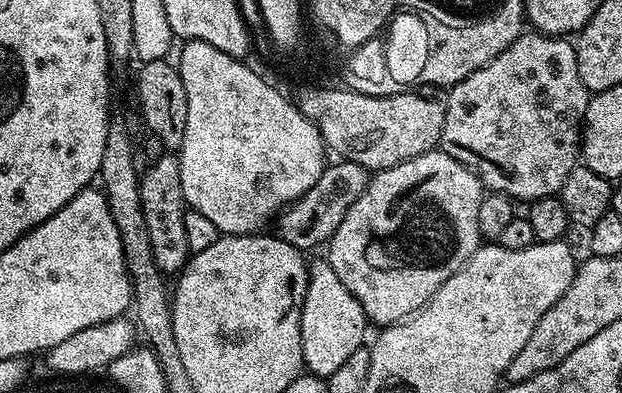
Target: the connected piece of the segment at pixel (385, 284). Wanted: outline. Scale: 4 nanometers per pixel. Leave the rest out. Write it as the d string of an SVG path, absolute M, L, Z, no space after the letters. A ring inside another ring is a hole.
M431 150L411 160L400 162L391 168L375 171L367 179L364 194L360 194L360 198L356 198L356 202L352 202L352 210L348 210L348 214L344 214L344 222L340 222L340 226L336 226L334 236L328 242L328 249L330 248L328 259L332 270L336 270L336 278L340 278L340 282L344 282L344 286L348 286L348 290L356 298L356 302L360 302L367 321L371 325L399 324L402 320L410 317L413 312L420 311L432 298L432 294L436 294L436 290L440 290L440 286L444 286L444 282L448 282L448 278L452 278L452 274L456 274L456 270L460 270L460 266L464 266L464 262L468 262L468 258L472 258L472 254L484 240L480 234L480 218L478 217L483 195L484 189L478 181L478 175L468 166L456 162L456 158L452 158L441 150Z

